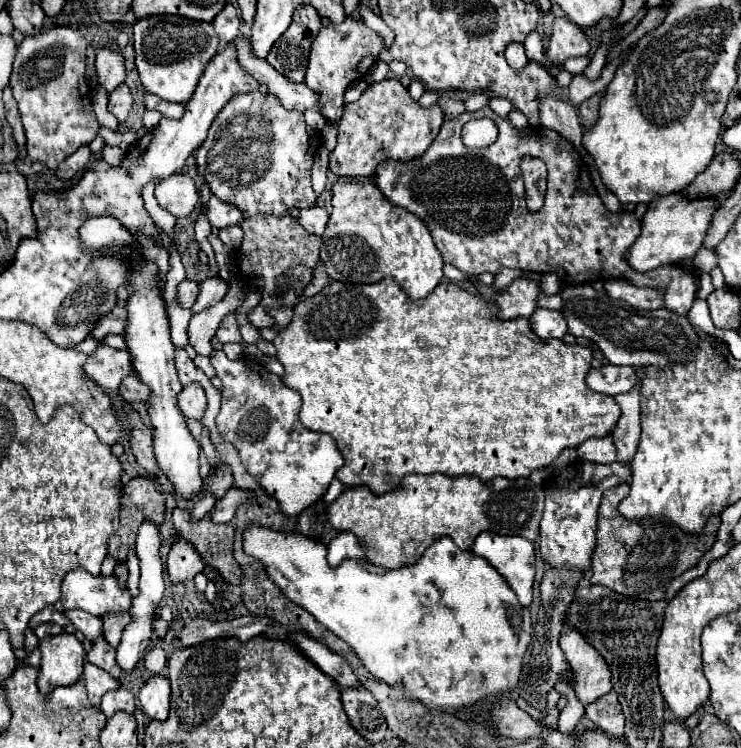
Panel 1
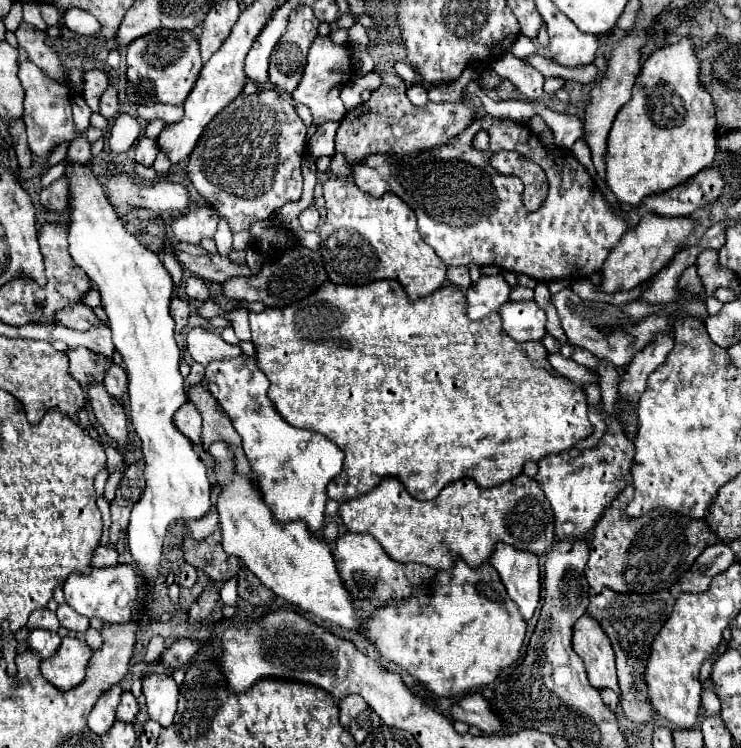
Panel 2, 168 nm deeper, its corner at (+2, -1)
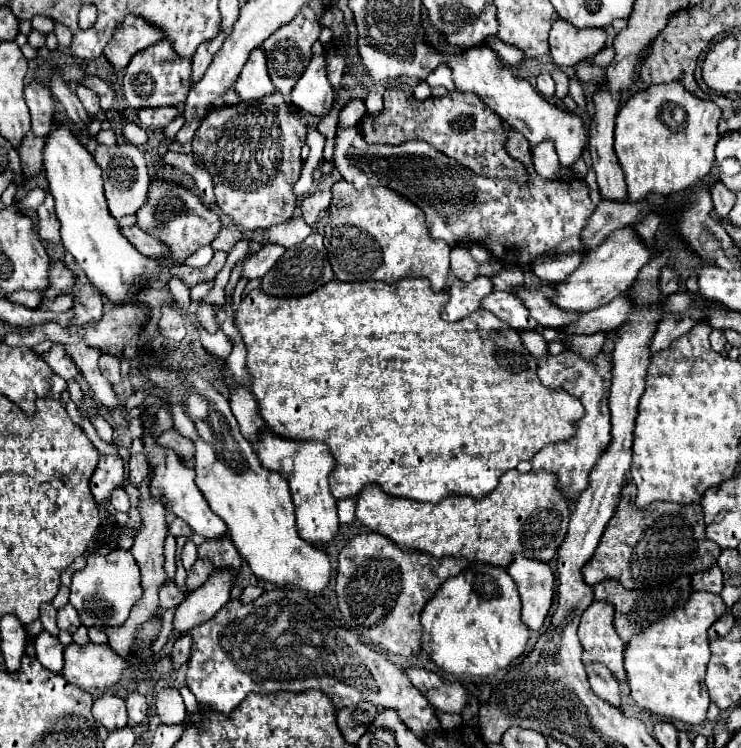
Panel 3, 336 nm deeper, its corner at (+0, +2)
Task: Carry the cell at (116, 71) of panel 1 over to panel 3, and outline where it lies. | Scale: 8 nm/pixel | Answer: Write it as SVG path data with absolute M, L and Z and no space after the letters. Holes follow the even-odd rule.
M79 85L75 93L77 93L79 101L83 103L85 111L87 111L87 113L89 113L91 117L95 117L95 115L99 115L99 113L101 113L101 105L99 105L99 97L95 95L95 91L89 91L87 87Z

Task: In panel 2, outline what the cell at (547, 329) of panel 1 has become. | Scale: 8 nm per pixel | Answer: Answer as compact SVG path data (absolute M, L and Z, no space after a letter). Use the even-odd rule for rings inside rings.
M509 302L501 308L503 328L513 340L529 342L547 336L547 316L535 302Z

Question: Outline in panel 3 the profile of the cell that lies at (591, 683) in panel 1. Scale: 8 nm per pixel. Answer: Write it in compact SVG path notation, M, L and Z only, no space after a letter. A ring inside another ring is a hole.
M593 601L581 615L579 639L583 645L583 663L595 661L607 665L615 679L625 683L627 675L623 669L625 643L613 627L615 609L607 601Z

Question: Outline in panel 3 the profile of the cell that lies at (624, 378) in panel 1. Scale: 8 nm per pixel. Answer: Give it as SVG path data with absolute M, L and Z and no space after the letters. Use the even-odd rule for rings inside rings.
M519 331L521 343L523 347L535 355L535 357L543 357L543 353L547 353L547 341L543 339L543 335L539 331Z

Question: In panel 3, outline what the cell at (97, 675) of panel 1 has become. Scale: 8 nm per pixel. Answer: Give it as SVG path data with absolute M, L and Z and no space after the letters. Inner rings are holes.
M105 693L99 699L95 699L93 717L97 721L101 721L107 731L123 729L129 723L125 701L121 697L117 697L117 695L111 695L111 693Z

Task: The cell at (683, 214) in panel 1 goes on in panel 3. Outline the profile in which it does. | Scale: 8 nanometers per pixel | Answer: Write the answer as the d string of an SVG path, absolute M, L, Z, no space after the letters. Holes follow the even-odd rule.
M623 227L623 229L613 231L599 247L583 253L583 261L571 273L571 277L567 277L561 283L545 281L543 285L551 285L555 289L555 295L551 297L551 301L559 309L573 311L573 313L593 311L601 305L607 305L617 295L623 295L635 283L641 267L649 261L649 257L651 257L651 251L639 241L633 227Z

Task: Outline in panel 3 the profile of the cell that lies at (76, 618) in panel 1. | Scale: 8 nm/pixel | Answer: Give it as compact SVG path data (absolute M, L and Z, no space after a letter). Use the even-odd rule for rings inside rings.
M69 603L57 611L57 625L61 631L67 631L67 633L75 633L79 629L79 625L81 625L79 617Z

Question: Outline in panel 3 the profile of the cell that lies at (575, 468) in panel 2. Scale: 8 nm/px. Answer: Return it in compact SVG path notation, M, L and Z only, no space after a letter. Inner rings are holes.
M563 349L559 355L545 355L537 359L537 377L539 381L549 389L563 389L577 397L583 407L585 415L577 421L575 433L557 445L543 447L533 459L533 469L545 469L549 473L555 473L559 477L559 489L575 499L583 489L587 489L589 473L595 461L599 459L599 453L607 449L607 441L611 439L611 421L609 421L609 389L611 389L611 369L613 359L607 353L599 353L593 359L583 359L579 353Z

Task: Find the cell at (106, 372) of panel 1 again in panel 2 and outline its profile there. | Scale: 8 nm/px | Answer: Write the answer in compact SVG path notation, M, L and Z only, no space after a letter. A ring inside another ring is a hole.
M69 348L67 356L69 356L71 376L77 382L81 382L85 388L89 384L103 384L105 372L111 368L113 362L97 352L91 352L89 348Z

